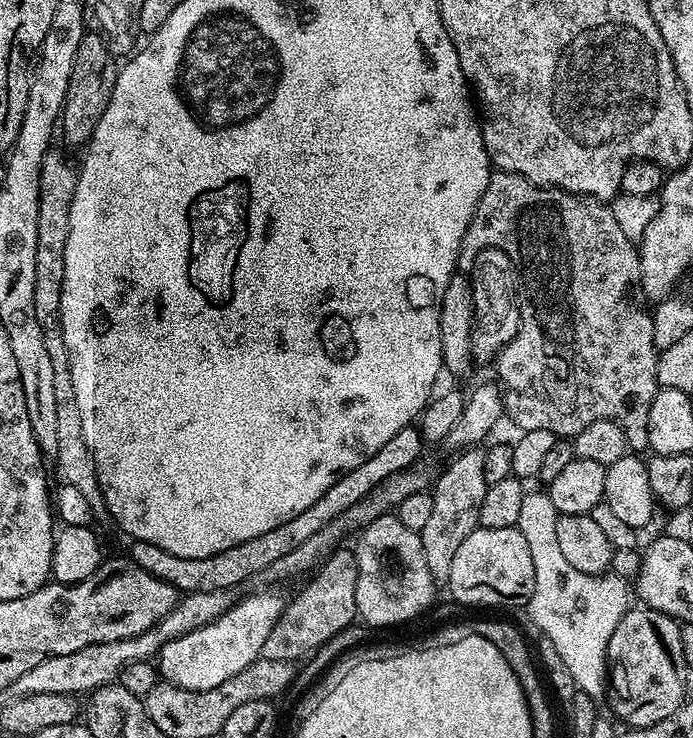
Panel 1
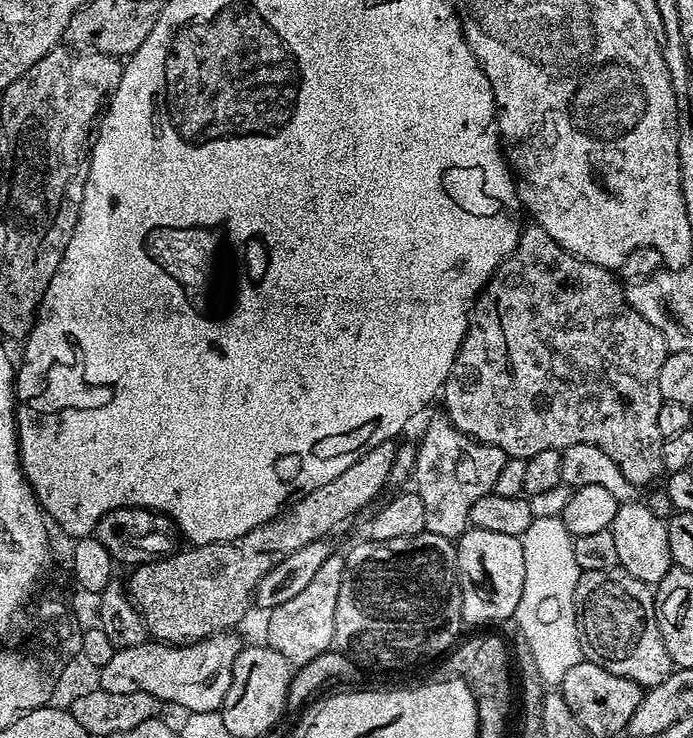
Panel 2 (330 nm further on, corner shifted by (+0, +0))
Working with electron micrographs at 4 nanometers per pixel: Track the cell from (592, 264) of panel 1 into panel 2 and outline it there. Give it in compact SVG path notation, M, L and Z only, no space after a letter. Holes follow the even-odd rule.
M535 226L525 227L512 253L497 266L495 274L489 278L487 286L472 304L468 329L442 389L442 401L444 400L444 408L448 411L445 412L446 419L472 440L498 446L498 450L505 452L509 458L529 460L542 450L563 450L570 446L589 444L610 454L610 458L614 458L614 466L618 466L618 470L622 470L622 474L626 474L626 478L630 478L634 485L643 486L662 476L662 446L665 439L658 430L658 410L665 400L660 397L658 390L658 370L662 370L662 362L666 362L668 357L668 343L658 329L650 326L650 322L638 314L638 310L628 307L621 281L615 276L616 281L612 276L615 275L609 269L594 266L558 246L558 242L554 242L546 230Z

